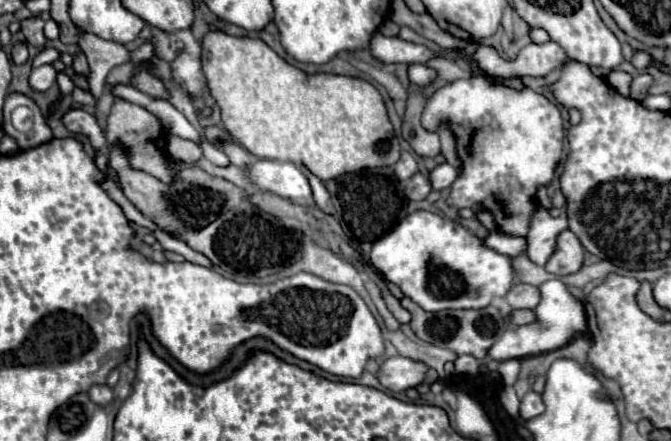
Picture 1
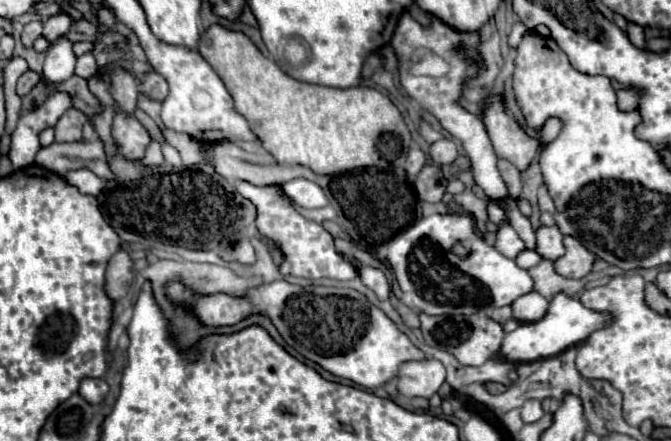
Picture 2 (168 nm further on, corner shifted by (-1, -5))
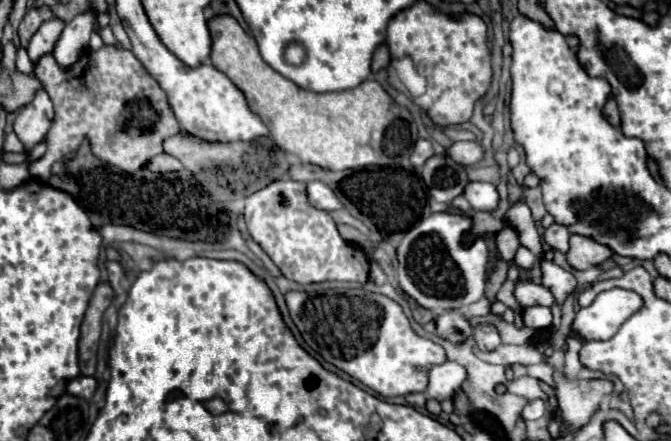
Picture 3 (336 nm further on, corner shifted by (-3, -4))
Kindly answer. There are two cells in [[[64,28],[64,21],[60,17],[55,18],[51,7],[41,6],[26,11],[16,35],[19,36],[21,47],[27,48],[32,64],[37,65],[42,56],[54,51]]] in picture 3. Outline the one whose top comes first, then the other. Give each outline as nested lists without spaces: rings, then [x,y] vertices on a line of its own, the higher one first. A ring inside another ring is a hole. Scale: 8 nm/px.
[[[49,6],[28,9],[16,31],[16,35],[19,36],[19,41],[21,42],[21,47],[27,48],[32,36],[40,29],[40,26],[54,17],[55,15],[51,12],[51,7]]]
[[[54,17],[40,26],[40,29],[32,36],[27,47],[27,53],[33,65],[37,65],[42,56],[51,54],[54,51],[64,28],[65,23],[60,17]]]

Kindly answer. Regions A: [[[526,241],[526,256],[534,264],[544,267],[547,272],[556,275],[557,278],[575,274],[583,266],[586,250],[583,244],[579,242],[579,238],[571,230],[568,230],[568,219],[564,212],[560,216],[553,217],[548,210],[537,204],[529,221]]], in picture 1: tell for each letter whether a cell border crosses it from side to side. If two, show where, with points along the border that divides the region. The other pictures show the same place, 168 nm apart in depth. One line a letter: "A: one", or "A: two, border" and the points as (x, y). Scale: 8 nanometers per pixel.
A: two, border (567, 229), (556, 238), (555, 249), (544, 266)

